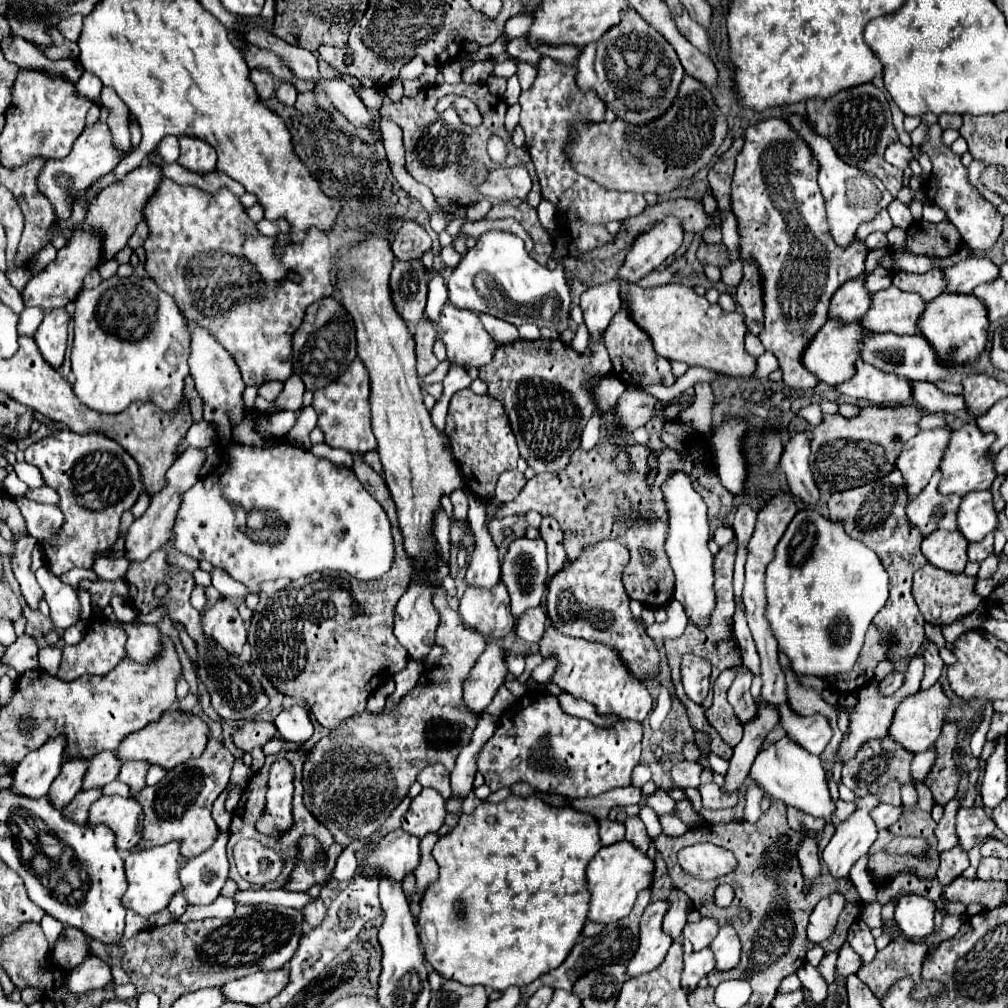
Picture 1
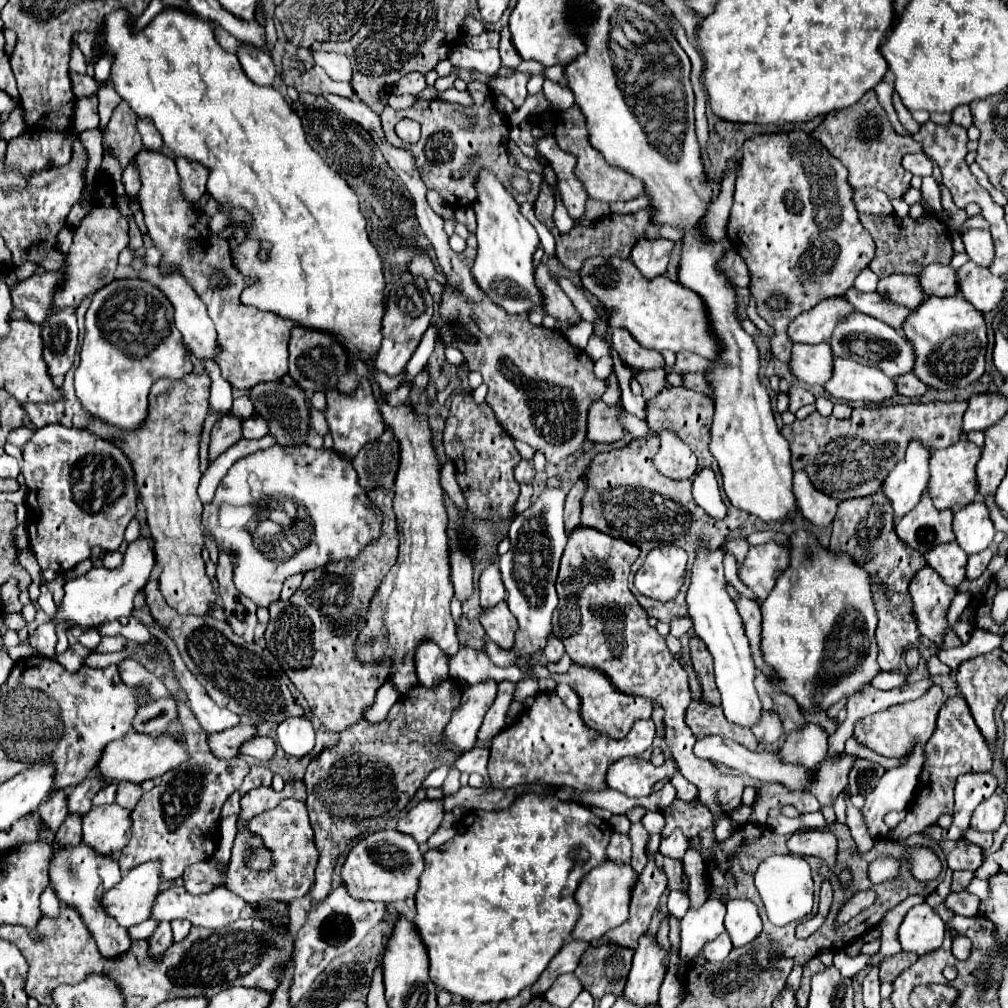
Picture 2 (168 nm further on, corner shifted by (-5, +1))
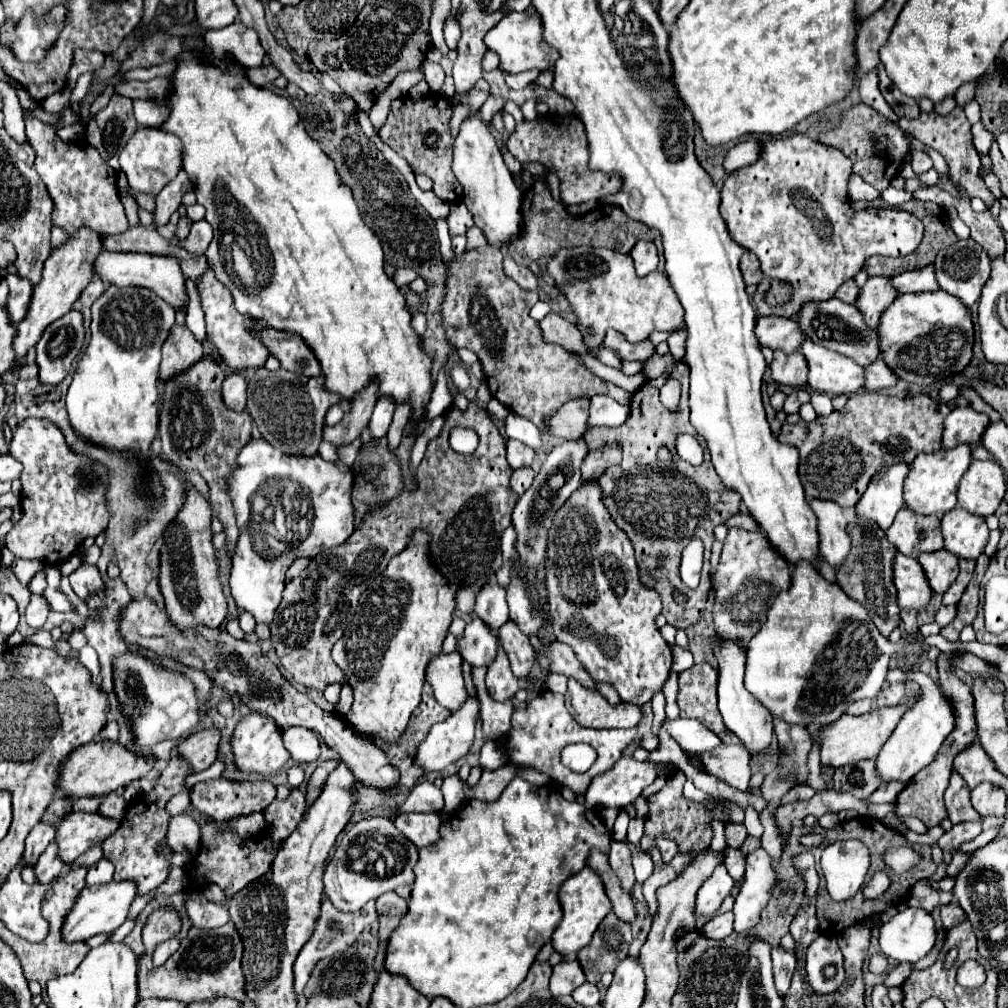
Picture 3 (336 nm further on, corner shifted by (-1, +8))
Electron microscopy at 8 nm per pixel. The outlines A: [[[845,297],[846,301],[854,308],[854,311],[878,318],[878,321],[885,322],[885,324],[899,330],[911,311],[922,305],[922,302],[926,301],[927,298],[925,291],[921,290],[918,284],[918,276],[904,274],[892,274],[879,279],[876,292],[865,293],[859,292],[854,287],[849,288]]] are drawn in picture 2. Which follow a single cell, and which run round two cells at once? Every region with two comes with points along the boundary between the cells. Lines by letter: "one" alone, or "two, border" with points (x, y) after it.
A: two, border (876, 292), (884, 298), (889, 298), (893, 302), (911, 310)

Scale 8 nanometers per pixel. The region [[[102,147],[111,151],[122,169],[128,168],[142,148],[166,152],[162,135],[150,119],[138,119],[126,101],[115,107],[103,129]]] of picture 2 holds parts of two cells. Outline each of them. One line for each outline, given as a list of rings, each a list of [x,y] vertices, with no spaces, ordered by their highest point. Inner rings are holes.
[[[123,101],[115,107],[110,121],[103,129],[102,147],[113,153],[122,169],[128,168],[143,148],[137,120],[138,115]]]
[[[142,118],[137,120],[137,128],[144,148],[166,152],[162,135],[158,133],[158,130],[156,130],[154,123],[150,119]]]

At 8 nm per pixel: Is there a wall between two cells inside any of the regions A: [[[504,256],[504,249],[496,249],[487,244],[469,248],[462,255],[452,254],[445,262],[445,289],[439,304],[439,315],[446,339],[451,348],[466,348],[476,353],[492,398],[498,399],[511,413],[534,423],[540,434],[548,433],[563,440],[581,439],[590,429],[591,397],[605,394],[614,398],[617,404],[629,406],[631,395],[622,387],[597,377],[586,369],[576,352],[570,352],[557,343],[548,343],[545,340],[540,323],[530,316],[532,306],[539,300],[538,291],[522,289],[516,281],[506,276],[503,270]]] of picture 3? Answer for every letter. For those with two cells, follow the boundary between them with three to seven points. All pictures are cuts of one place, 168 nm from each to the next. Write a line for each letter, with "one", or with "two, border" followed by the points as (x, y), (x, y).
A: two, border (590, 398), (588, 396), (578, 396), (566, 401), (547, 421), (548, 432)

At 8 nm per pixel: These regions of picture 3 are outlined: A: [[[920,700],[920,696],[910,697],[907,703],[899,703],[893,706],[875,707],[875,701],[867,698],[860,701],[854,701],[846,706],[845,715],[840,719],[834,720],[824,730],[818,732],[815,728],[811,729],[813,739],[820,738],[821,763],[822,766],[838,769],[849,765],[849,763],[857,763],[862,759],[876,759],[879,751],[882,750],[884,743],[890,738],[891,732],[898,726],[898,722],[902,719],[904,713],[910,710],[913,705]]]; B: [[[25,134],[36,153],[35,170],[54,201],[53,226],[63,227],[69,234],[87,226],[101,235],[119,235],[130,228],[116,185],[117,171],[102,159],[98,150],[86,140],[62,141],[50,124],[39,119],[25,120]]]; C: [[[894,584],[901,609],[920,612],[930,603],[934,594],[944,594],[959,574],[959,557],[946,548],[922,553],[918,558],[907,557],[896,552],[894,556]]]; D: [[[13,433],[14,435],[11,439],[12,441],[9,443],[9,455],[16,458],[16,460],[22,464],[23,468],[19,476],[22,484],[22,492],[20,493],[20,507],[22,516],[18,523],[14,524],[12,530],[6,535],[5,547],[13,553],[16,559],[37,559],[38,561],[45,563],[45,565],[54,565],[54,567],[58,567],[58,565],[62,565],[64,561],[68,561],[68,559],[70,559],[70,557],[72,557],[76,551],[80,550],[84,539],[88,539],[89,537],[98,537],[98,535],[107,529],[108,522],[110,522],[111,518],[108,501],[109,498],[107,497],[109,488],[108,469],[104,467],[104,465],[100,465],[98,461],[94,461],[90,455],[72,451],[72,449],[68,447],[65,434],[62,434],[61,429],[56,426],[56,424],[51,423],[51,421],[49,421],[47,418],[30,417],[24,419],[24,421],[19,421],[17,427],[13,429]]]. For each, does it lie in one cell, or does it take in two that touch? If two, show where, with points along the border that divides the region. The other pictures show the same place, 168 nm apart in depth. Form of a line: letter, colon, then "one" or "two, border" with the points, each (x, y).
A: two, border (875, 707), (862, 714), (845, 714)
B: one
C: two, border (918, 558), (917, 561), (923, 568), (929, 586), (934, 593)
D: one

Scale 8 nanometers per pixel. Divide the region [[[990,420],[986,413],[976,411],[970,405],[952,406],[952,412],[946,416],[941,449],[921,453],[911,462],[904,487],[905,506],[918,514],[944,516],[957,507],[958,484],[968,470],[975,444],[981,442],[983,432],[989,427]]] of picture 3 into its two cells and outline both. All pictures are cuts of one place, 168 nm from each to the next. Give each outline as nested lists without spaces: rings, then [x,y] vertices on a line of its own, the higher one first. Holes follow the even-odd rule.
[[[970,405],[952,406],[952,412],[944,422],[941,448],[954,448],[960,443],[974,447],[981,442],[983,432],[991,421],[986,413],[976,411]]]
[[[966,443],[955,445],[954,448],[941,448],[938,451],[921,453],[911,462],[904,487],[905,506],[918,514],[944,516],[957,507],[958,484],[962,475],[968,470],[972,459],[973,447]]]

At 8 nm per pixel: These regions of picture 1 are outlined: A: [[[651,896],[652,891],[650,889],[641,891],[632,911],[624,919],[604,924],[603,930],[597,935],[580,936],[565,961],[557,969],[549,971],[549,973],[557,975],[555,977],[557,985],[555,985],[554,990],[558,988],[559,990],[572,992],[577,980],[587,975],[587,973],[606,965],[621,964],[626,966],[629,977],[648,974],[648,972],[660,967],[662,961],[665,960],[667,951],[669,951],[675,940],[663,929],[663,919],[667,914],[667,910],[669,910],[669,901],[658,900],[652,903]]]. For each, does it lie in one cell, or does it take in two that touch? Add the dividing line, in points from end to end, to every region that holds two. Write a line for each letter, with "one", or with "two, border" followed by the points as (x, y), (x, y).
A: two, border (650, 901), (640, 916), (637, 948), (628, 960), (627, 965)

